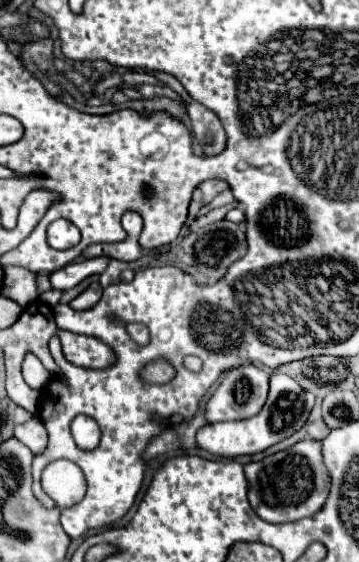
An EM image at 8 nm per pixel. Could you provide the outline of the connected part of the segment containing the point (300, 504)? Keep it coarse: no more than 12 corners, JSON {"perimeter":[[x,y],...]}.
{"perimeter":[[311,438],[247,464],[263,520],[297,522],[331,486]]}

